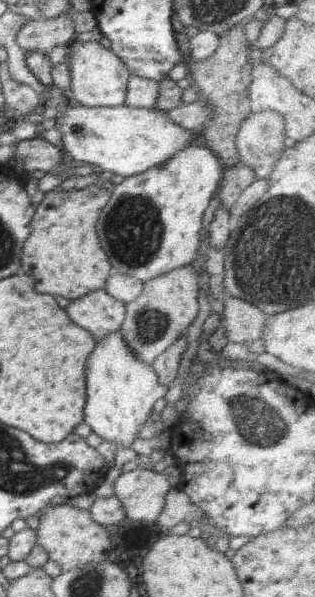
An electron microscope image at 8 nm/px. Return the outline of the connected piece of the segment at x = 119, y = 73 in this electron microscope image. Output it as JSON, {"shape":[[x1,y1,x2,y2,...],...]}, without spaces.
{"shape":[[96,39,81,43,73,41,67,49,70,60,69,100,88,108,100,106,122,106,126,102,127,85,131,76,122,59]]}

